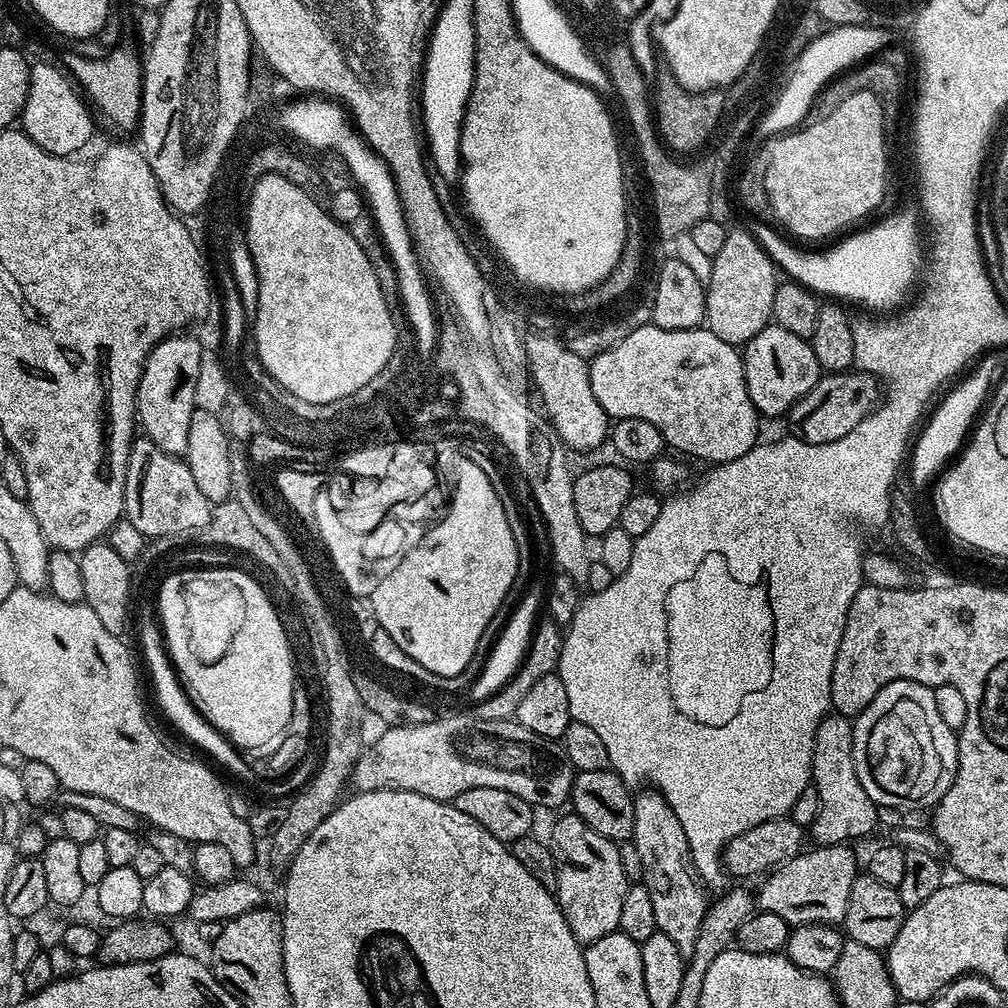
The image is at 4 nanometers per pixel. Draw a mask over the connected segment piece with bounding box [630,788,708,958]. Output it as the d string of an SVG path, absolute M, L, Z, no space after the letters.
M653 788L638 792L633 800L634 830L631 843L638 851L642 861L643 884L650 890L653 899L654 920L657 931L660 931L676 946L686 958L691 957L694 943L697 942L702 918L707 912L707 899L704 900L704 886L693 865L686 841L686 832L678 816L671 810L663 795Z

